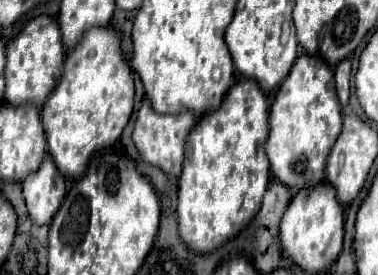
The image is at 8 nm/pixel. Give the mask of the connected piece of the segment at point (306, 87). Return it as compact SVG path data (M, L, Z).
M300 55L290 75L280 85L270 107L270 133L266 155L272 175L290 189L314 187L326 177L326 159L342 131L342 111L336 97L332 69L316 57Z

